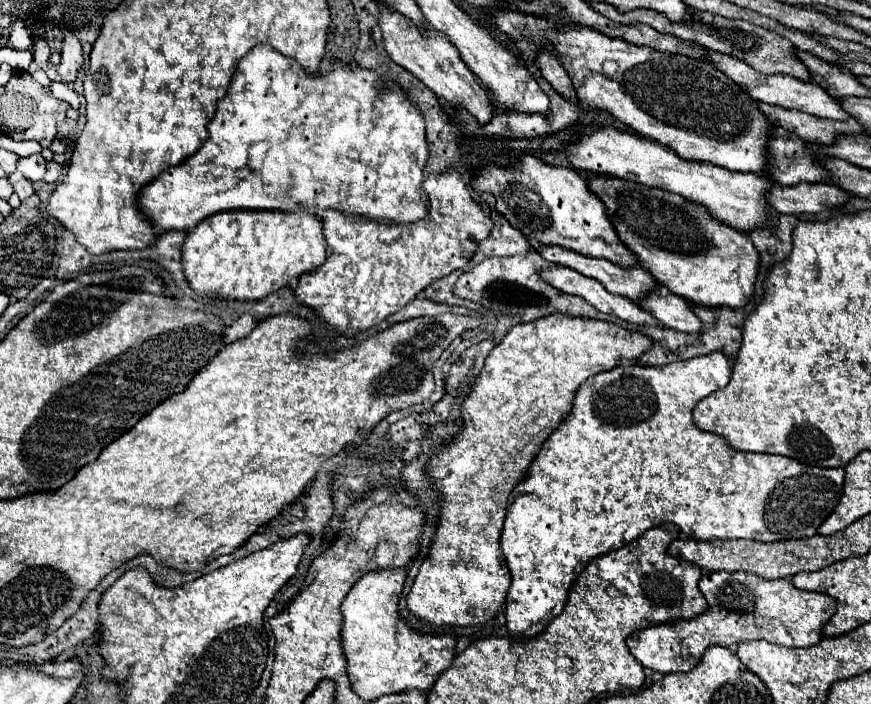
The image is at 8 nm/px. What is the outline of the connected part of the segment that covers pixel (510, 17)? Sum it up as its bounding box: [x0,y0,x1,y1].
[490,9,770,171]

